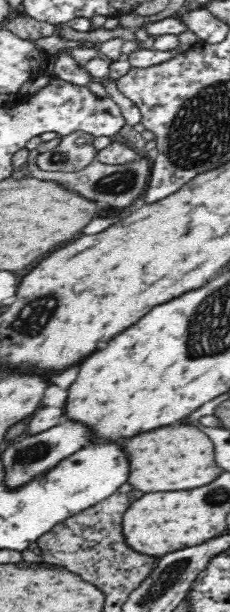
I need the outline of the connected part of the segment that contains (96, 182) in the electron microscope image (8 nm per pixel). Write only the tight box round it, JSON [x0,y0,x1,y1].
[27,153,151,207]

